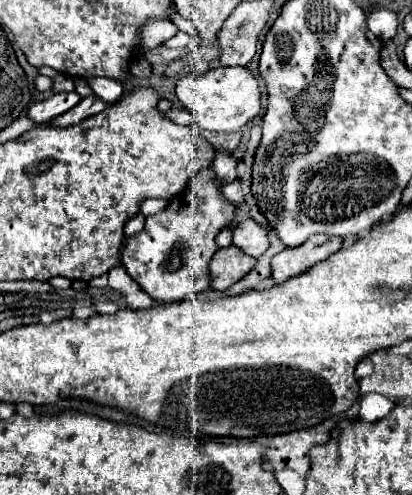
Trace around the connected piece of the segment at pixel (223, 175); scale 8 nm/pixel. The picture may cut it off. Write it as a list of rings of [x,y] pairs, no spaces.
[[[218,149],[216,155],[214,155],[214,161],[212,161],[212,167],[216,171],[216,177],[222,183],[230,183],[230,181],[236,179],[236,167],[238,167],[238,163],[240,161],[232,153]]]

